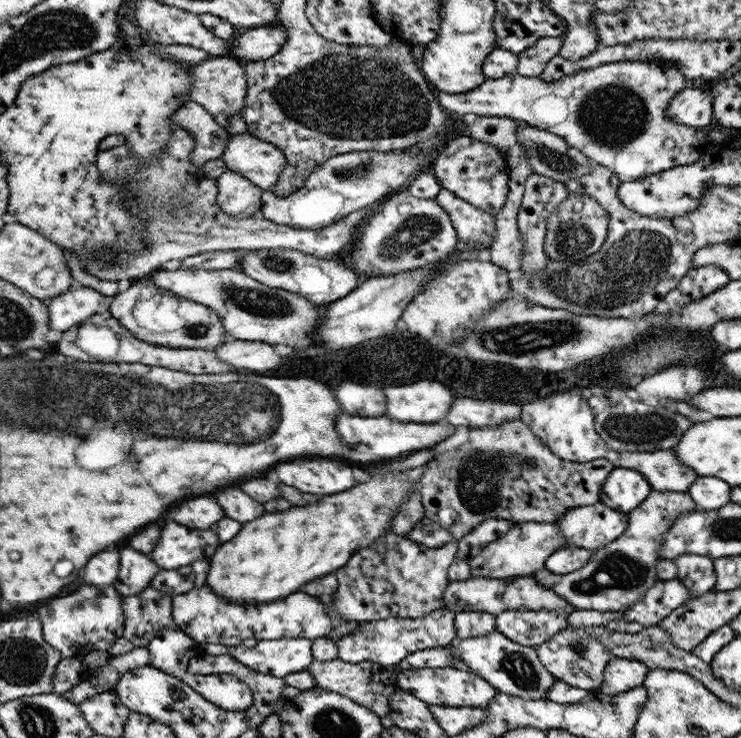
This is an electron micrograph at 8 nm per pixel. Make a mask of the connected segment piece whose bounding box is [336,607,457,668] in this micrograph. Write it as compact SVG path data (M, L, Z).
M442 607L422 618L390 617L378 621L362 621L356 633L337 640L338 657L347 663L370 661L381 667L394 668L406 656L419 650L446 647L457 639L455 613Z

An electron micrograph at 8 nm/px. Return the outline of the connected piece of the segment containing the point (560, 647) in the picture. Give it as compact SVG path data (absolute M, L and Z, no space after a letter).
M568 625L557 632L550 640L539 644L536 649L540 662L557 678L558 683L576 689L587 691L598 690L604 682L604 668L615 656L610 647L600 643L596 637L592 637L586 627L572 627Z

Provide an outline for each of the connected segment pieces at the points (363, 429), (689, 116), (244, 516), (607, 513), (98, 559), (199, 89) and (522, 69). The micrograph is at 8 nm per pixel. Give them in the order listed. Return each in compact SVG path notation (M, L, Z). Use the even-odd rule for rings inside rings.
M340 413L336 418L336 432L342 442L348 444L348 449L343 452L350 460L360 460L360 462L370 462L370 460L380 460L380 458L396 458L400 454L407 456L422 449L434 448L450 435L454 434L456 428L452 424L448 425L432 424L406 424L400 420L390 420L384 416L370 418L363 416L352 416L348 413Z
M699 86L686 87L670 100L667 116L675 122L701 128L713 120L712 91Z
M224 488L220 492L216 492L216 500L218 504L224 508L226 516L238 520L238 522L251 522L254 518L262 516L264 508L248 497L240 488Z
M600 502L573 507L557 521L569 548L576 546L590 551L601 549L623 536L628 524L628 513L619 512Z
M100 552L86 564L84 582L94 587L109 587L117 580L121 570L120 552Z
M232 56L212 57L192 66L192 83L190 83L190 100L184 99L184 105L189 101L201 106L214 118L222 128L231 135L248 132L241 111L245 108L247 92L247 76L243 63Z
M543 37L533 46L519 54L516 74L526 77L538 77L546 68L548 61L559 55L562 37Z

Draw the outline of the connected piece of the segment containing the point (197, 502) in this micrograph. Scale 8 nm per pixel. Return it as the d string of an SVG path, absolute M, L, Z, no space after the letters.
M192 498L184 502L180 508L172 510L168 516L178 524L186 524L188 528L208 530L212 524L224 518L224 512L214 498Z

